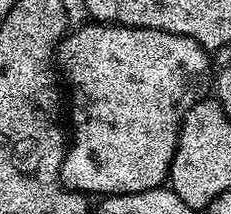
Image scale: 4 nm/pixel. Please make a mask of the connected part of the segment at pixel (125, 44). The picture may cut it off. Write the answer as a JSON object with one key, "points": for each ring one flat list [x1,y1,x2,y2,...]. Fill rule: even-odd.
{"points":[[99,22,73,27,60,41,55,59,63,79,65,76,72,87,70,143,60,167,60,181,64,186,96,198,138,194,161,187,172,170,182,122,213,79,214,64,208,61,208,56,194,38,182,34]]}

